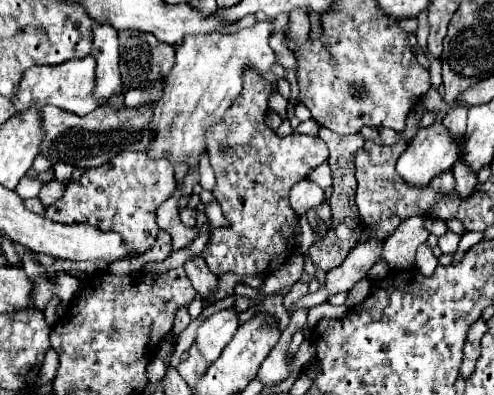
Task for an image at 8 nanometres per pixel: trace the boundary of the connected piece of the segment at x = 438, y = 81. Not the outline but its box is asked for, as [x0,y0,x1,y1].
[428,55,442,89]

